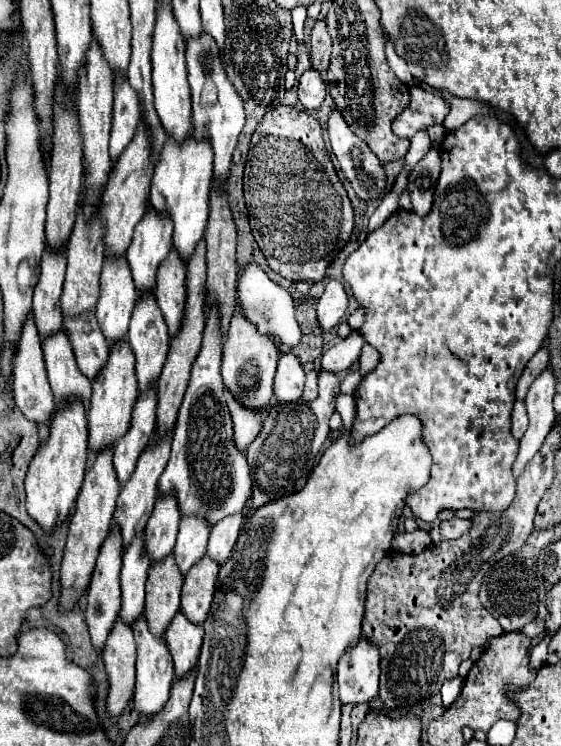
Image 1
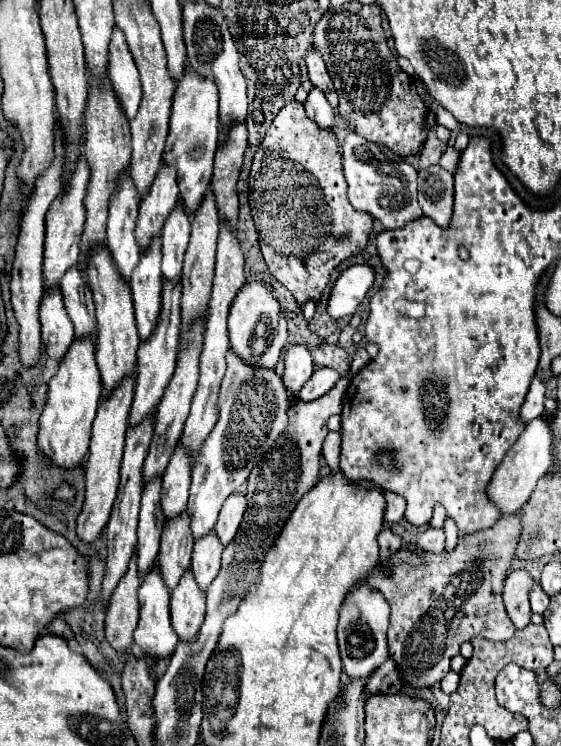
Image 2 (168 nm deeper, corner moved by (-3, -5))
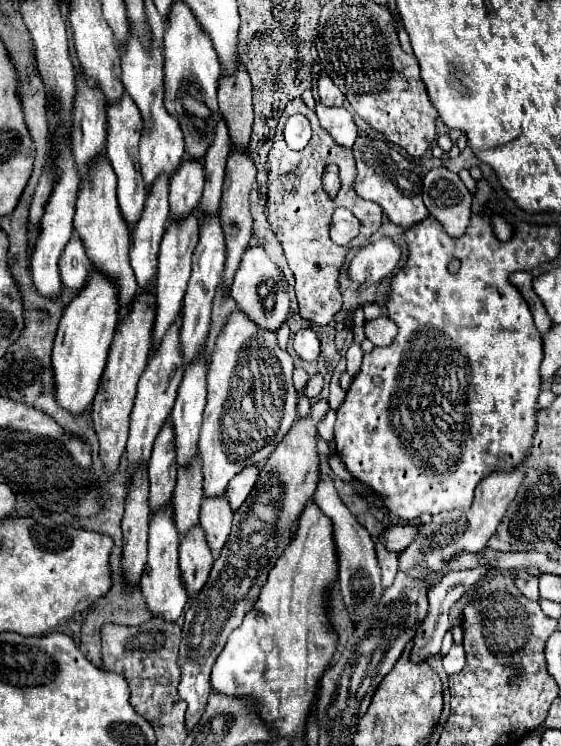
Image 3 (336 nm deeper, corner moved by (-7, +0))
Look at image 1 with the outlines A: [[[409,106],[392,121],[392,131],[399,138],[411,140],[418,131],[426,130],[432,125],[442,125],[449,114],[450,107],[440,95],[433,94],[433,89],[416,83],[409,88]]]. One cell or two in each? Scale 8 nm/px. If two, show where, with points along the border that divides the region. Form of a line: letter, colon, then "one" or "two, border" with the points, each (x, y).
A: one

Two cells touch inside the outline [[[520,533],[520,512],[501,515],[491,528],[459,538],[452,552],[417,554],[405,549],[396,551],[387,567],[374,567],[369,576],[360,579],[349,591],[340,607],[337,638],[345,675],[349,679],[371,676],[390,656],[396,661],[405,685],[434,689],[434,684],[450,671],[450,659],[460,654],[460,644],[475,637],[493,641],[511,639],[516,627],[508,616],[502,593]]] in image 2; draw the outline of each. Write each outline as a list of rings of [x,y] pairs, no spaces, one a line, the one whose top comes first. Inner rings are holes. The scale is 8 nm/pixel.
[[[516,512],[501,517],[491,526],[480,532],[459,538],[458,545],[451,552],[417,554],[405,549],[391,556],[390,564],[374,567],[367,581],[369,587],[384,595],[391,608],[387,641],[389,656],[396,661],[405,685],[434,689],[442,677],[450,671],[450,659],[460,654],[460,644],[475,637],[503,641],[511,639],[516,627],[503,603],[503,586],[512,560],[515,558],[521,533],[521,513]]]
[[[367,577],[360,579],[345,596],[339,612],[337,638],[343,669],[349,679],[363,679],[373,675],[388,658],[387,631],[390,612],[391,608],[384,595],[369,587]]]

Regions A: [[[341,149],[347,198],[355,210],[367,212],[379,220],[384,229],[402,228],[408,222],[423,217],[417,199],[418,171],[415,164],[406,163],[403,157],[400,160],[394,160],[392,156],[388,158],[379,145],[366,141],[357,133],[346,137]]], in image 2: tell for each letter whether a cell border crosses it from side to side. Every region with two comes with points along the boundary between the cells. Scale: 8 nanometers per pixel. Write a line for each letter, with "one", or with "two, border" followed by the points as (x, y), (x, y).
A: one

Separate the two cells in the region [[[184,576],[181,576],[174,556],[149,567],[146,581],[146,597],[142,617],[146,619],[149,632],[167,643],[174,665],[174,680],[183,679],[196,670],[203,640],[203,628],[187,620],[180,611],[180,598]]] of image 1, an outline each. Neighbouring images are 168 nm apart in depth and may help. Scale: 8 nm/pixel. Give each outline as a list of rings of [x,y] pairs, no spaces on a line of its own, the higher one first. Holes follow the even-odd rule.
[[[173,555],[149,567],[142,617],[154,637],[165,640],[169,624],[180,611],[183,580]]]
[[[178,611],[177,615],[174,616],[172,623],[169,624],[164,640],[167,643],[173,661],[174,680],[183,679],[191,671],[196,670],[203,634],[202,626],[189,622],[181,611]]]

